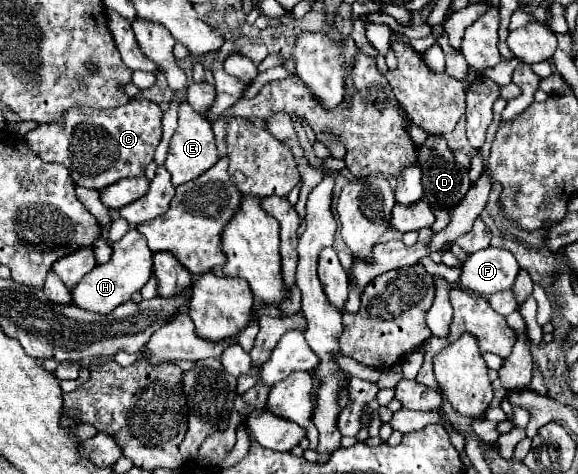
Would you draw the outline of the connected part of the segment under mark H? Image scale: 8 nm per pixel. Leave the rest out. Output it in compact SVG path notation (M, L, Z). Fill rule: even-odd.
M132 227L120 241L112 243L110 259L106 263L96 265L86 277L82 277L82 281L78 281L78 285L70 289L70 295L74 305L78 305L80 309L88 309L94 313L110 313L118 305L130 301L132 293L140 291L150 277L152 277L152 253L146 245L146 237L142 237L142 233L138 233Z

